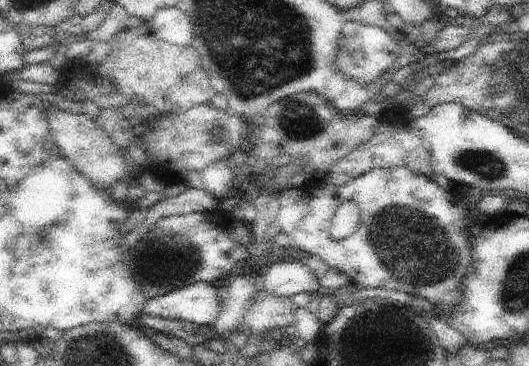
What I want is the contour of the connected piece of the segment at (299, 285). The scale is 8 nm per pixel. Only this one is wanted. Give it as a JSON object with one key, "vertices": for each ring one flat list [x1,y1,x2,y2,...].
{"vertices":[[296,261,272,264,268,272,259,280,259,288,275,296,293,298,303,291,322,291,319,279,306,264]]}

